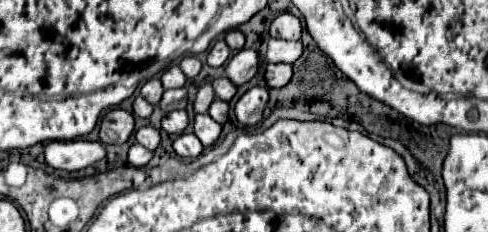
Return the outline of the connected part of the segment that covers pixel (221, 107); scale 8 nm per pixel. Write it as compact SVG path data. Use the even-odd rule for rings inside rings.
M215 98L213 104L211 104L211 108L209 108L209 114L211 114L219 124L225 124L225 122L227 122L227 114L229 114L229 104L223 102L223 100L219 100L219 98Z

